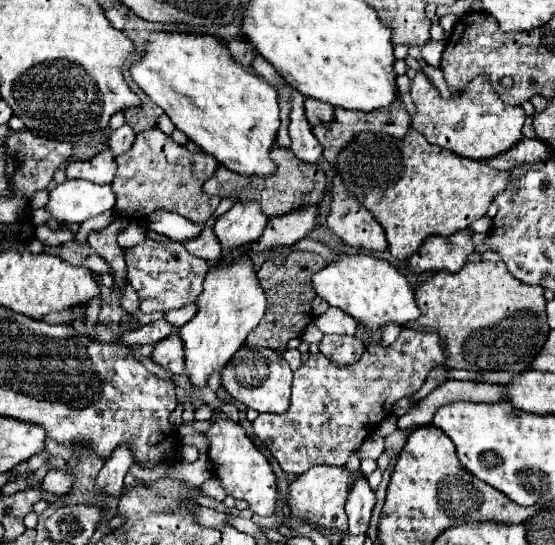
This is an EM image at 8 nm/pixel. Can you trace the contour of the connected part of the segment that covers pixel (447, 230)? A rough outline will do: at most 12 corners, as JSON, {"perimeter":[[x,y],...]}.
{"perimeter":[[359,132],[335,170],[397,260],[485,216],[509,172]]}

